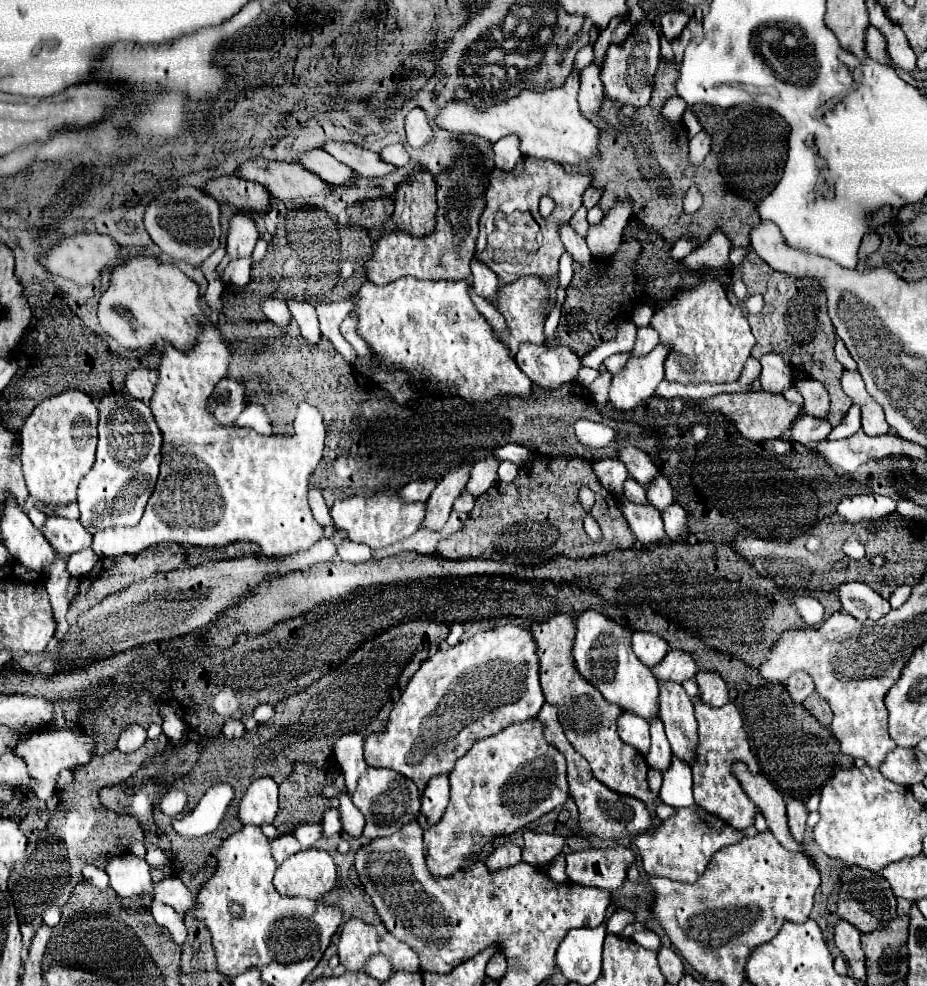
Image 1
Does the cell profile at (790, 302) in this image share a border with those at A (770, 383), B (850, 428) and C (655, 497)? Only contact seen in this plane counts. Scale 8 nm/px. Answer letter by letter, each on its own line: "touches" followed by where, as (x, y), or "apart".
A: touches (782, 359)
B: touches (844, 416)
C: apart

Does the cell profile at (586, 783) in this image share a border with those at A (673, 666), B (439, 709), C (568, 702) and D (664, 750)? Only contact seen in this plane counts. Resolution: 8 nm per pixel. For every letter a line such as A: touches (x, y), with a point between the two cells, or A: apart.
A: apart
B: touches (540, 709)
C: touches (587, 761)
D: apart

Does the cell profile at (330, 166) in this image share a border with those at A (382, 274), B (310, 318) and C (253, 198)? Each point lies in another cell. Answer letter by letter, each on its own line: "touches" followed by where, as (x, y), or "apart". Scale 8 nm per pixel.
A: apart
B: apart
C: apart

